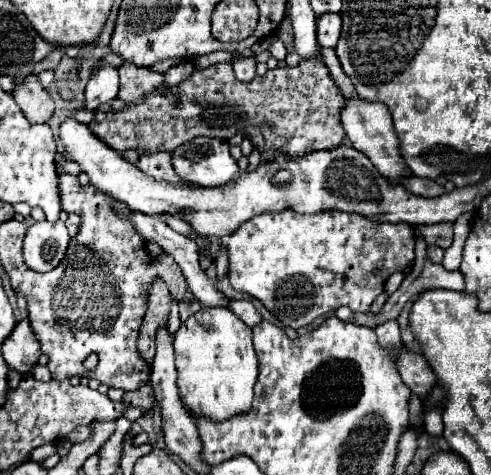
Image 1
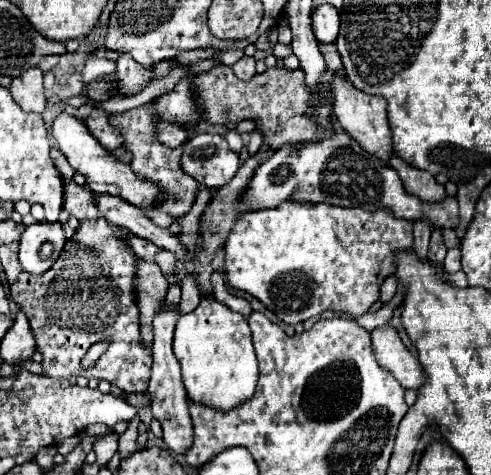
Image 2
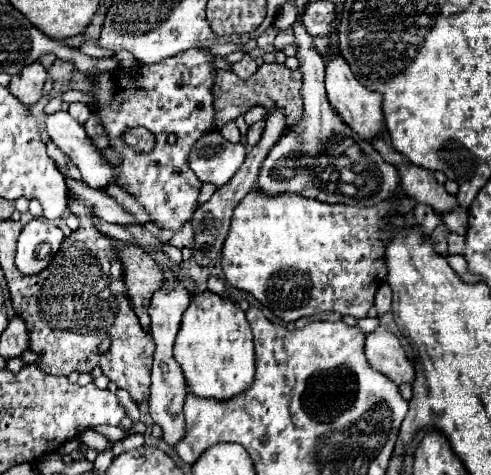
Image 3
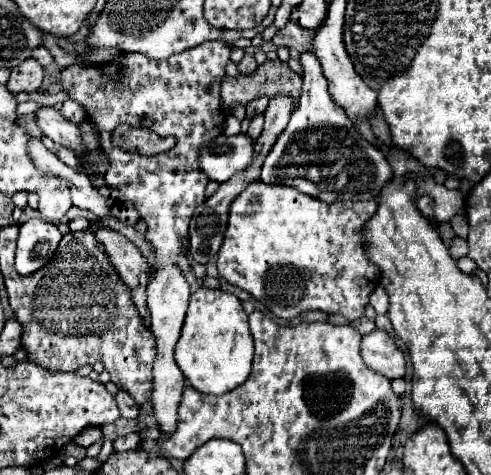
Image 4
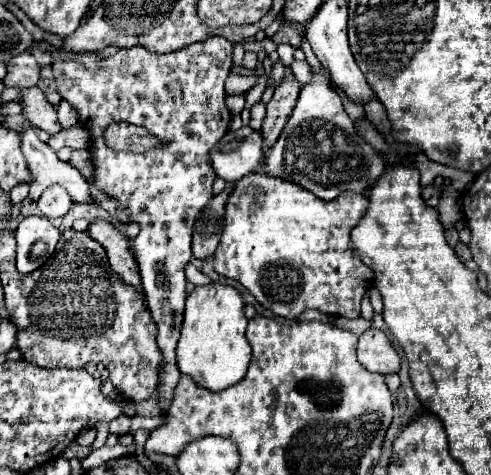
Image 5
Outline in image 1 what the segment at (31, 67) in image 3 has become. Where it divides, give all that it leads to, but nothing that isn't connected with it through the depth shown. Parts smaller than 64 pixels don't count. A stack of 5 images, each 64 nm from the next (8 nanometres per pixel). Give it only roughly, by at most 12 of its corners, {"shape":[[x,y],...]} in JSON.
{"shape":[[36,74],[16,84],[12,96],[32,122],[48,122],[54,102]]}

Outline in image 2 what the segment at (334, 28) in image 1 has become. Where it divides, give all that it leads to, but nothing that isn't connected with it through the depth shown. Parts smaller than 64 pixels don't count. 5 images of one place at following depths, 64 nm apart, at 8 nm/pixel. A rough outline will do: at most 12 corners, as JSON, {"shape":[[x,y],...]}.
{"shape":[[330,4],[312,10],[312,30],[318,42],[338,36],[338,10]]}

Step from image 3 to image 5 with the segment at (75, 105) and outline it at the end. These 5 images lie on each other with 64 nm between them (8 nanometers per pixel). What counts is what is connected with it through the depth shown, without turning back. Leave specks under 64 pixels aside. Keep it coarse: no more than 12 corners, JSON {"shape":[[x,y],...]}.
{"shape":[[64,100],[60,104],[60,126],[78,124],[78,112]]}

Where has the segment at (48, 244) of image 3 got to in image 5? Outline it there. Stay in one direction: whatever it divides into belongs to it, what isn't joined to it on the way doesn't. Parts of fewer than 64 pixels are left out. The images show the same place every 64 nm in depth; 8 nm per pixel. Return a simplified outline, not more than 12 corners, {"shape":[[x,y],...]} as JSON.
{"shape":[[44,216],[16,228],[16,268],[40,268],[54,252],[58,228]]}

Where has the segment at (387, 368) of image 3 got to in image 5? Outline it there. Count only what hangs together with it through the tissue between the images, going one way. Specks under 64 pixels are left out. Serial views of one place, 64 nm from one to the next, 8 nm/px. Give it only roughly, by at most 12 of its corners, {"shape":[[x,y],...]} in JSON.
{"shape":[[376,328],[358,338],[358,362],[370,372],[400,368],[398,352]]}

